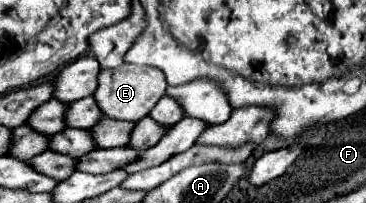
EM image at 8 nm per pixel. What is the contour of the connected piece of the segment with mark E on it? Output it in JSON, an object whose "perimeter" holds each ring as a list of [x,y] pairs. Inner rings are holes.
{"perimeter":[[[121,64],[111,70],[101,70],[99,74],[99,88],[95,90],[95,100],[105,116],[115,120],[129,120],[139,122],[145,118],[153,106],[159,102],[159,98],[165,94],[167,82],[163,78],[163,72],[151,66],[135,66],[135,64]]]}

